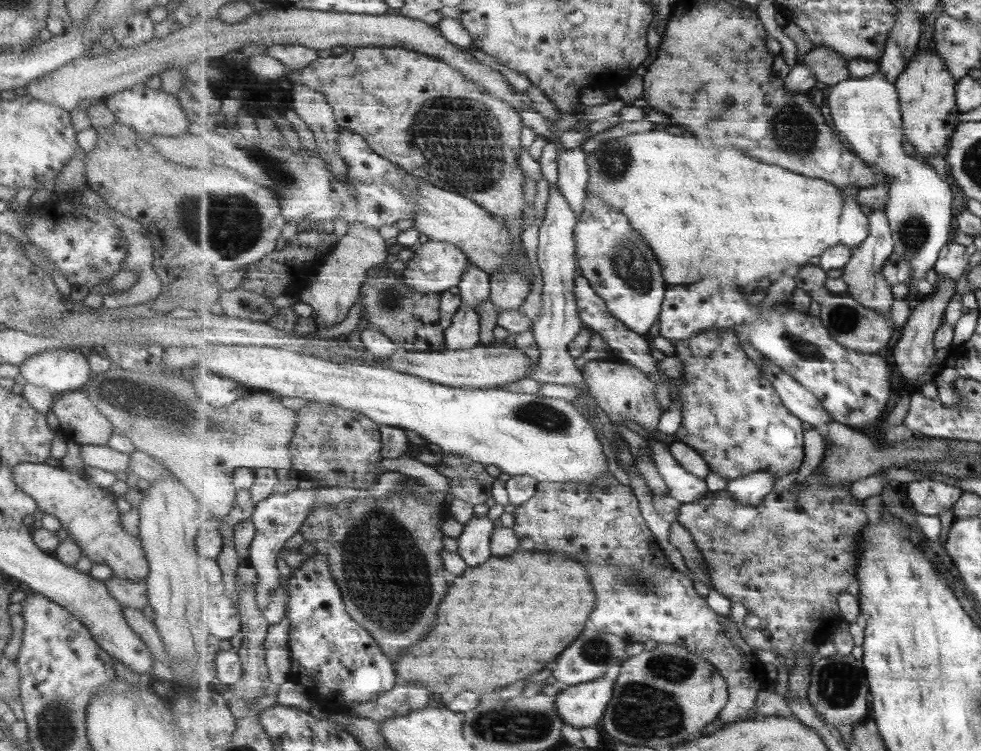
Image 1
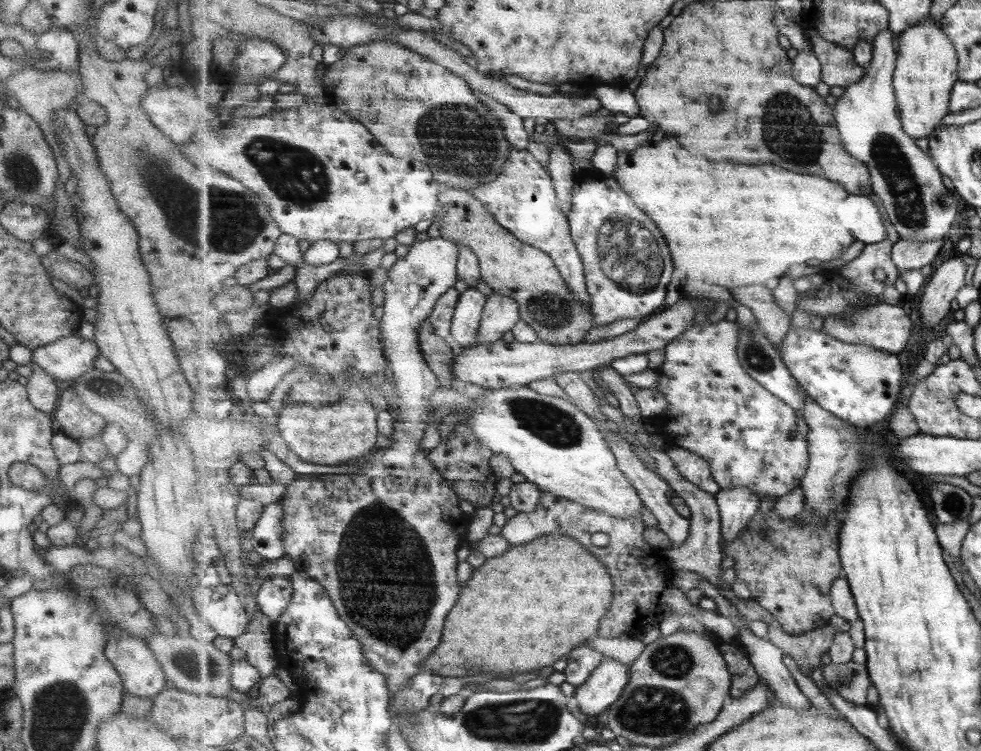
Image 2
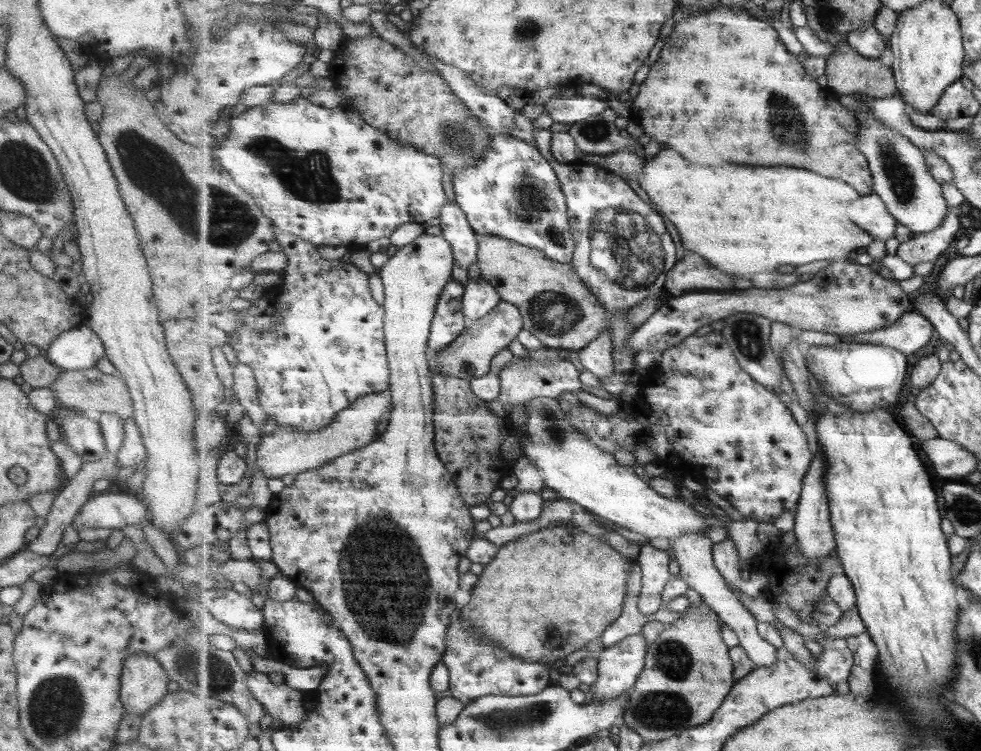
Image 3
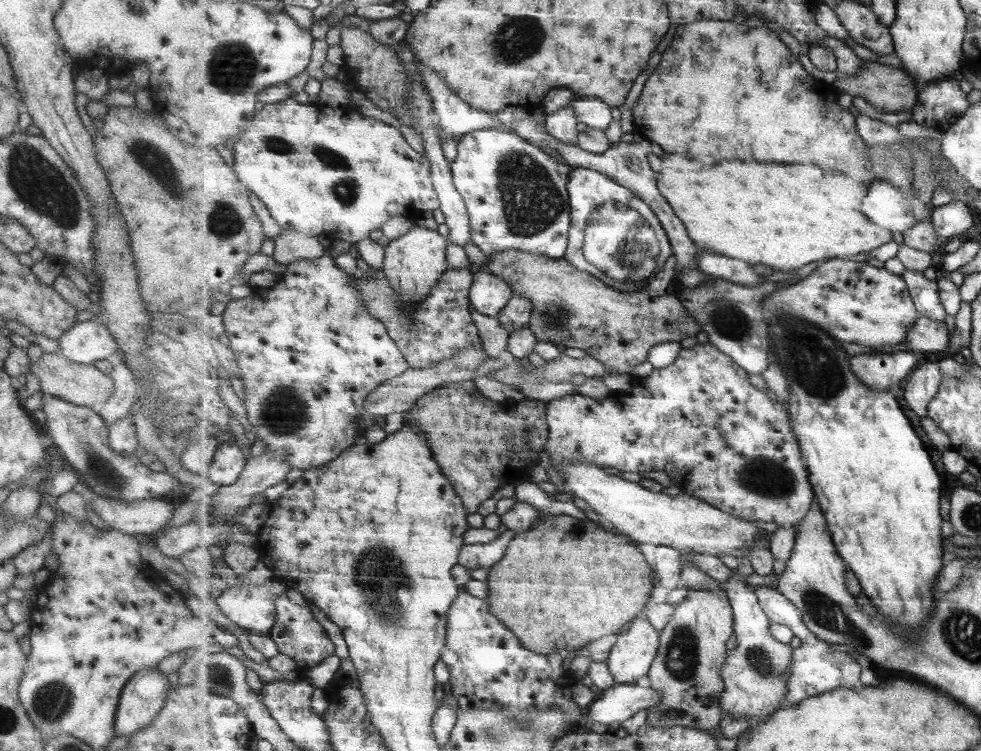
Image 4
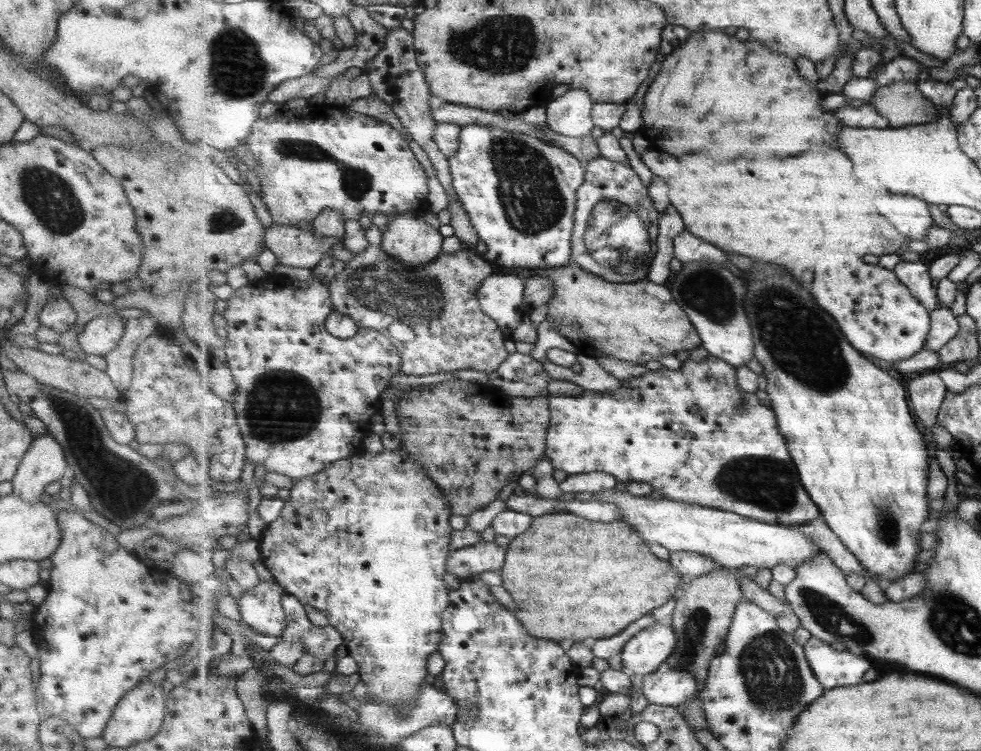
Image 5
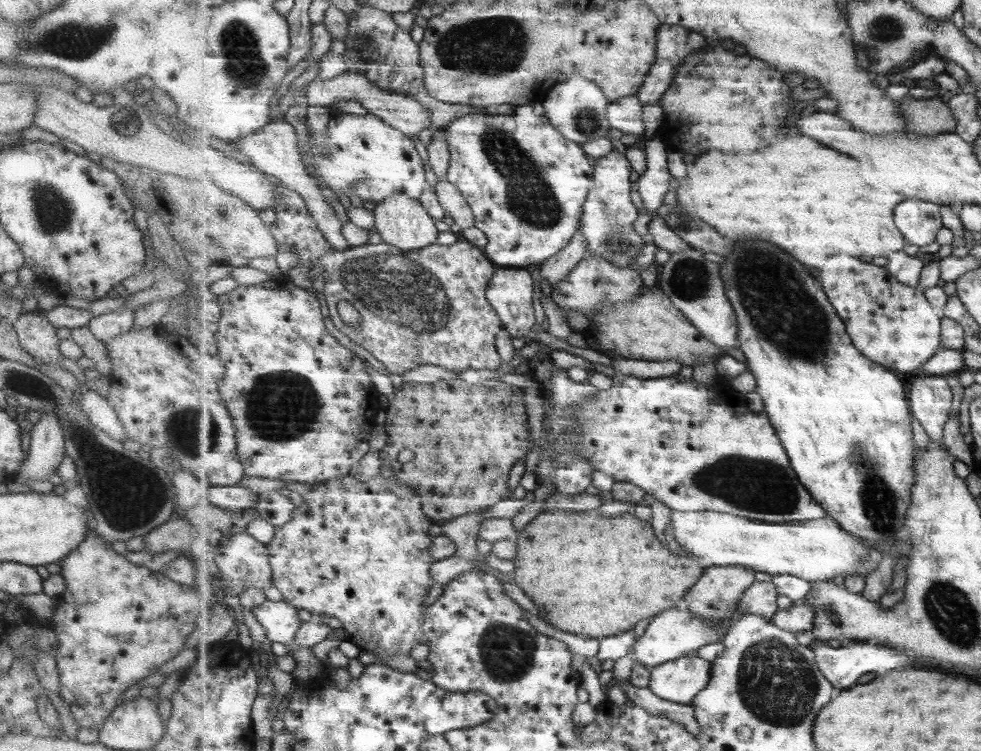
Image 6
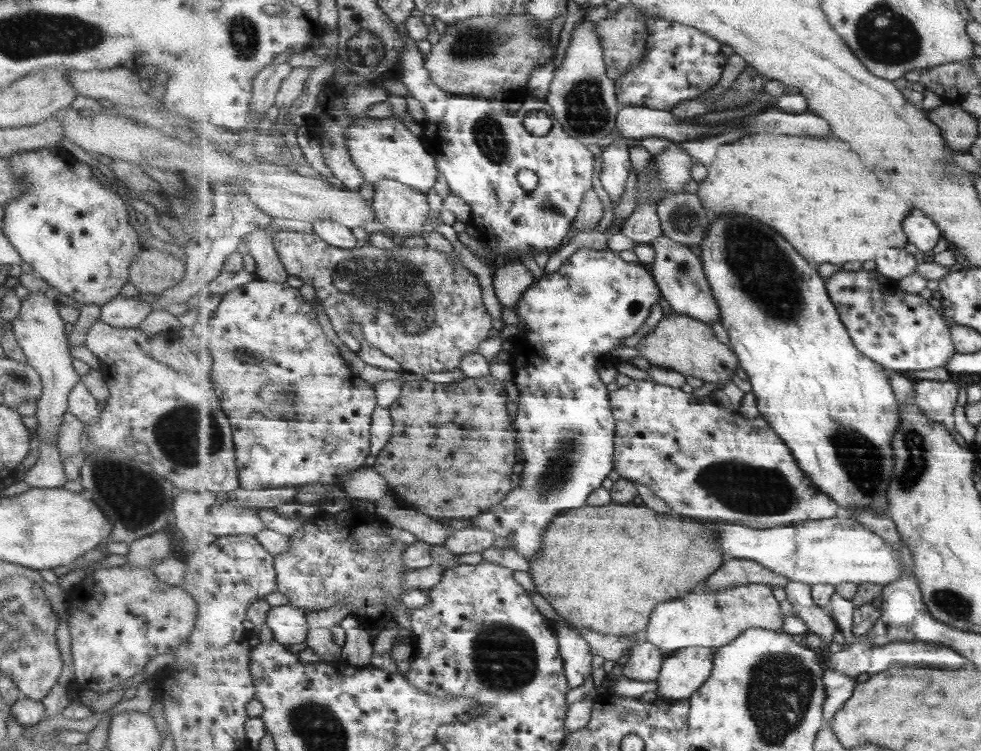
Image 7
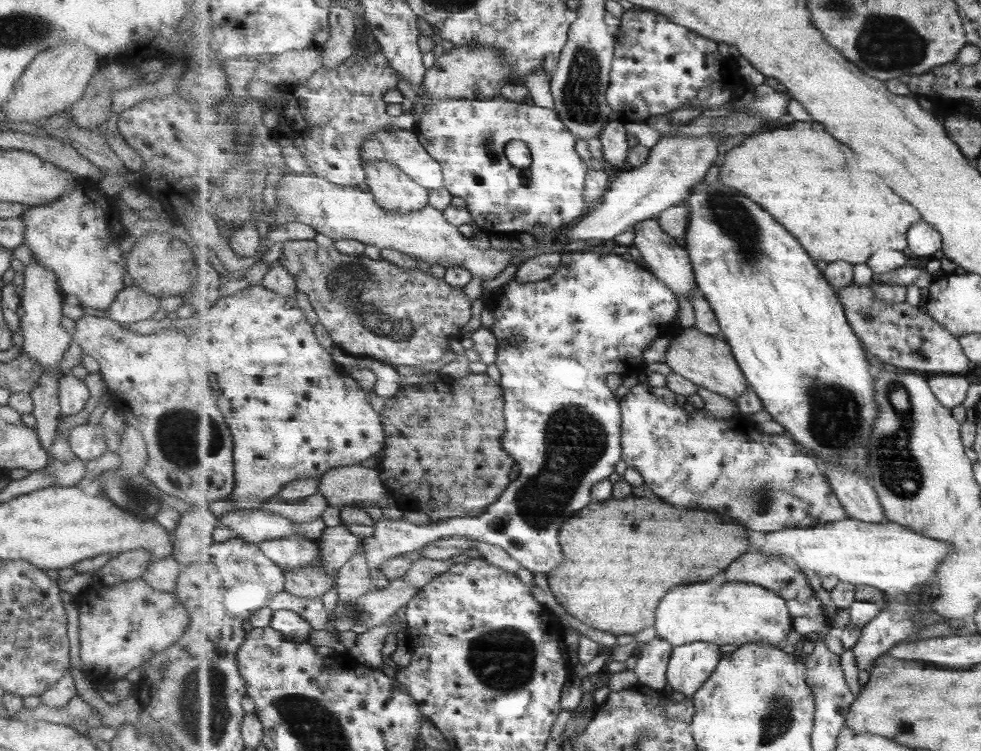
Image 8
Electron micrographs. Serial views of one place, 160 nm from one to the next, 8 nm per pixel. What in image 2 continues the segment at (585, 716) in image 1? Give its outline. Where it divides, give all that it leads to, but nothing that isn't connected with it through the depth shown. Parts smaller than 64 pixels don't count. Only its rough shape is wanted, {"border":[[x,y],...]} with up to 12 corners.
{"border":[[606,658],[573,697],[589,719],[615,704],[631,666]]}

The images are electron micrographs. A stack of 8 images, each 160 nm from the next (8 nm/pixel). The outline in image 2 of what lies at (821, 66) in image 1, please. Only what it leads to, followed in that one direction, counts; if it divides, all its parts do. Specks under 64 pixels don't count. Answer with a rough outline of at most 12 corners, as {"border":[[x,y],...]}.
{"border":[[811,29],[822,81],[846,89],[865,76],[853,51]]}

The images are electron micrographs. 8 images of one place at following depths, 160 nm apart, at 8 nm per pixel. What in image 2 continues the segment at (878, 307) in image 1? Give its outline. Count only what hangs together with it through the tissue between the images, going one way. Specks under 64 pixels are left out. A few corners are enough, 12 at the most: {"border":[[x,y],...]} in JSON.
{"border":[[895,241],[865,246],[839,273],[858,292],[881,296],[899,280]]}

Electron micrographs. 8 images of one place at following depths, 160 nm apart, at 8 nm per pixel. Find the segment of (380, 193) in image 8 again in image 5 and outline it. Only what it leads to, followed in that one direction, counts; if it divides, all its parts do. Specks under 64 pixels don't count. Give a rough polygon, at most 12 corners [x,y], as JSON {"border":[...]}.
{"border":[[397,213],[382,248],[396,264],[431,265],[445,236],[420,213]]}

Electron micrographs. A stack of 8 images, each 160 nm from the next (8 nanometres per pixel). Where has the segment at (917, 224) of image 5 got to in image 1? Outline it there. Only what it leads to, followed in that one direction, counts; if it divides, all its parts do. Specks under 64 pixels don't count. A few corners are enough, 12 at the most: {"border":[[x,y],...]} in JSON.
{"border":[[857,188],[843,194],[843,246],[855,251],[869,238],[869,215]]}

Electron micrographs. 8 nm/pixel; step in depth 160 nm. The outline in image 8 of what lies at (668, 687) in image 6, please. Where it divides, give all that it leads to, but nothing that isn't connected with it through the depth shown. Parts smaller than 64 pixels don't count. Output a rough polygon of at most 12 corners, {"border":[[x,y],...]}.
{"border":[[707,642],[674,647],[672,691],[693,698],[723,655]]}

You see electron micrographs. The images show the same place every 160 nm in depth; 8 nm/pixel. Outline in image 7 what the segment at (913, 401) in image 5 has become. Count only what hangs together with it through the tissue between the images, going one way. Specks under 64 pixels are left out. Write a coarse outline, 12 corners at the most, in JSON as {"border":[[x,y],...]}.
{"border":[[917,380],[914,403],[949,429],[955,426],[959,386]]}

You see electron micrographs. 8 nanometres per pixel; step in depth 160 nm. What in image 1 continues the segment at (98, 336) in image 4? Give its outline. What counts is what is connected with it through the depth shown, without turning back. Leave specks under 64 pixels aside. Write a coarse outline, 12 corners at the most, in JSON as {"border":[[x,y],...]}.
{"border":[[46,349],[18,366],[54,396],[81,390],[87,354]]}

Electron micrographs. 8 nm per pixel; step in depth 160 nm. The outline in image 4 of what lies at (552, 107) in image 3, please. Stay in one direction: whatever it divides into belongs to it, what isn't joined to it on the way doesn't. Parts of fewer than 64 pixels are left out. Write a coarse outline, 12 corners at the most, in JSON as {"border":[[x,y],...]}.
{"border":[[594,96],[573,97],[577,118],[587,127],[607,130],[611,107]]}

